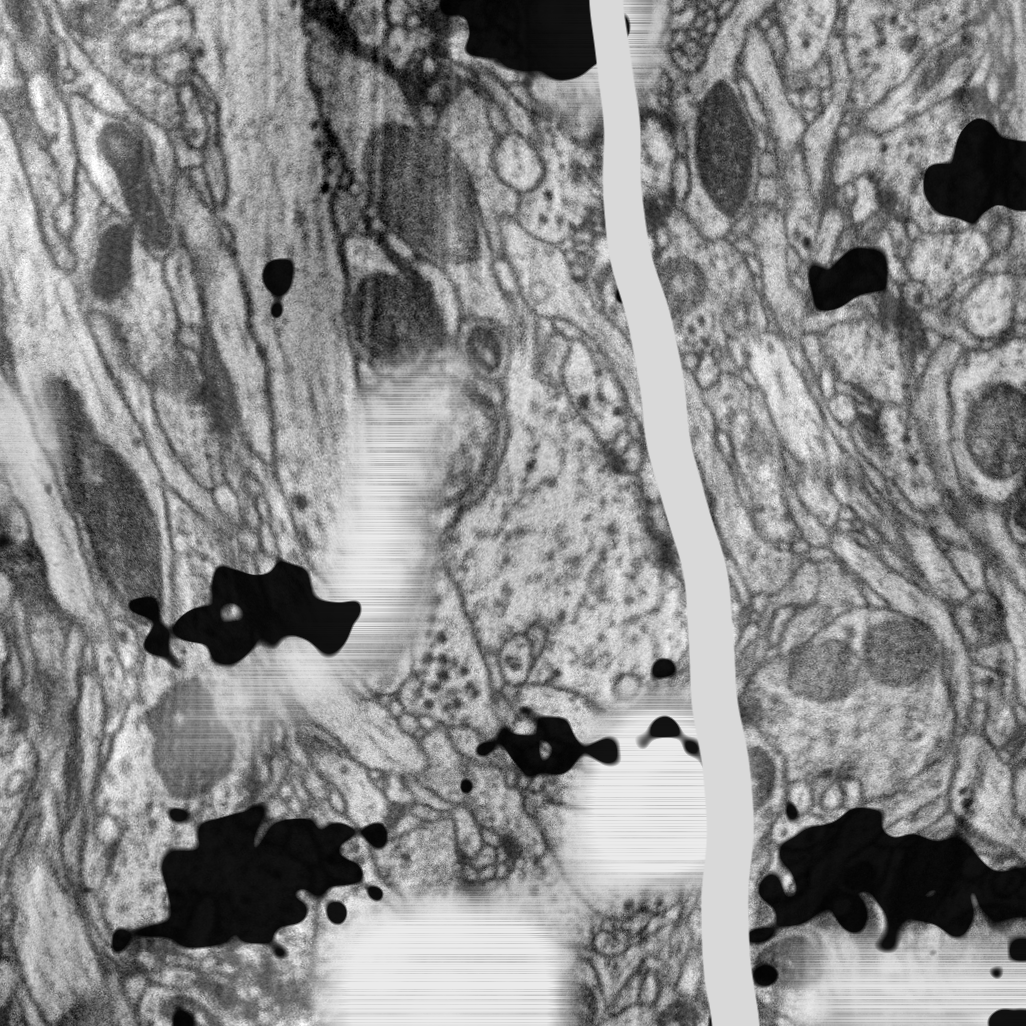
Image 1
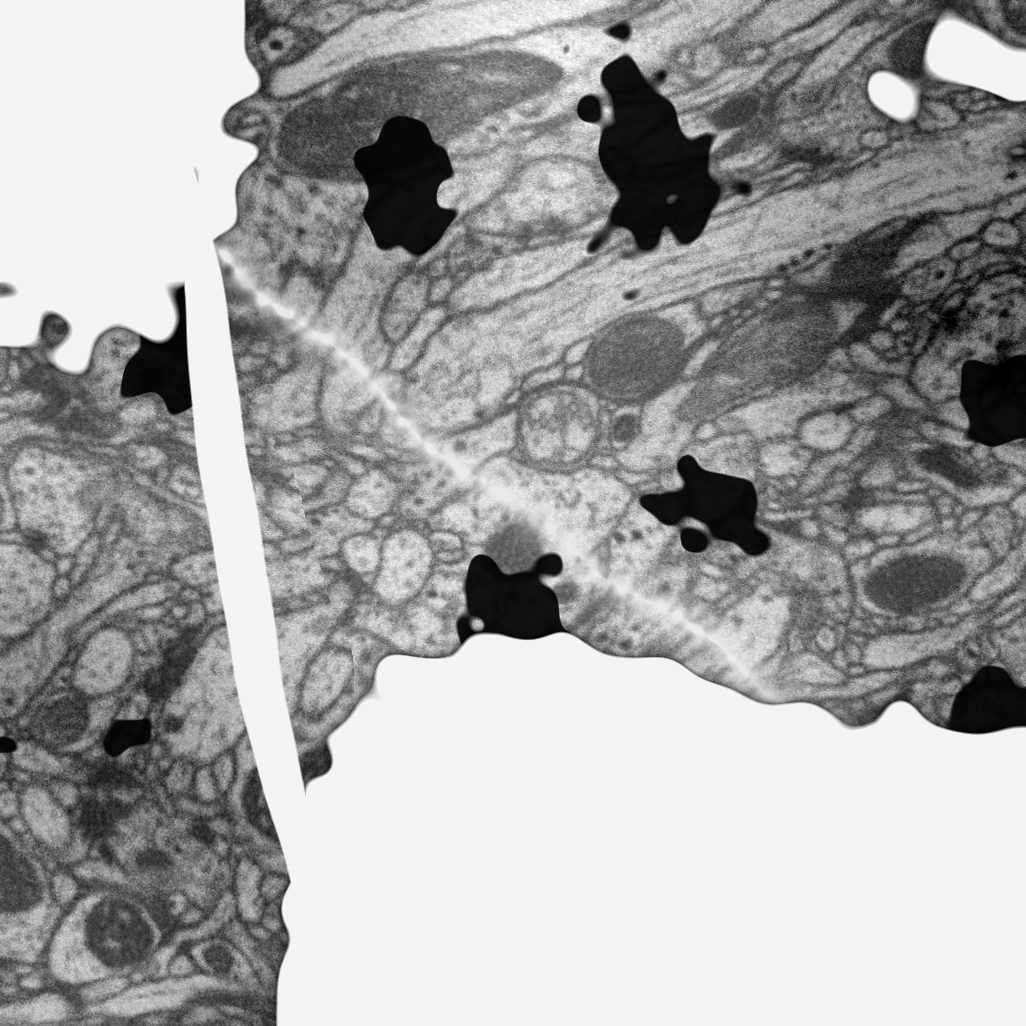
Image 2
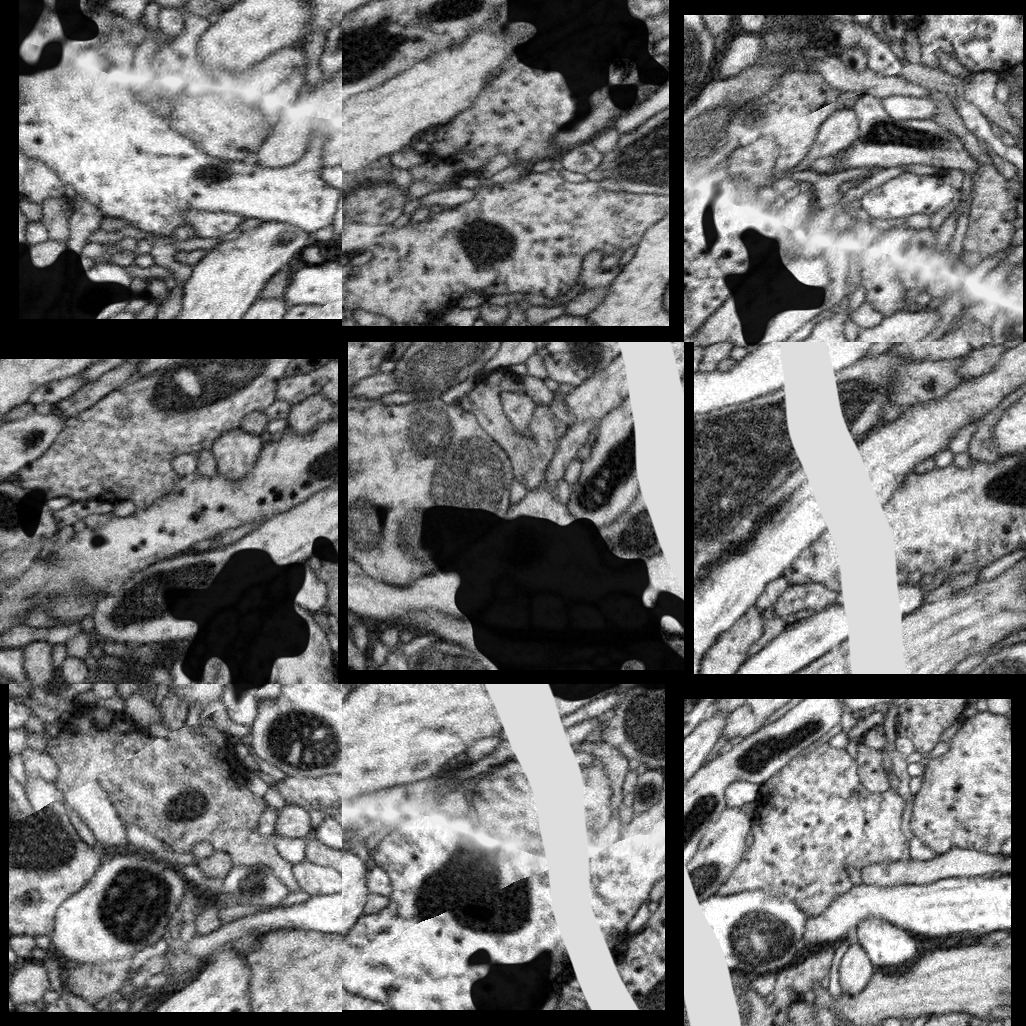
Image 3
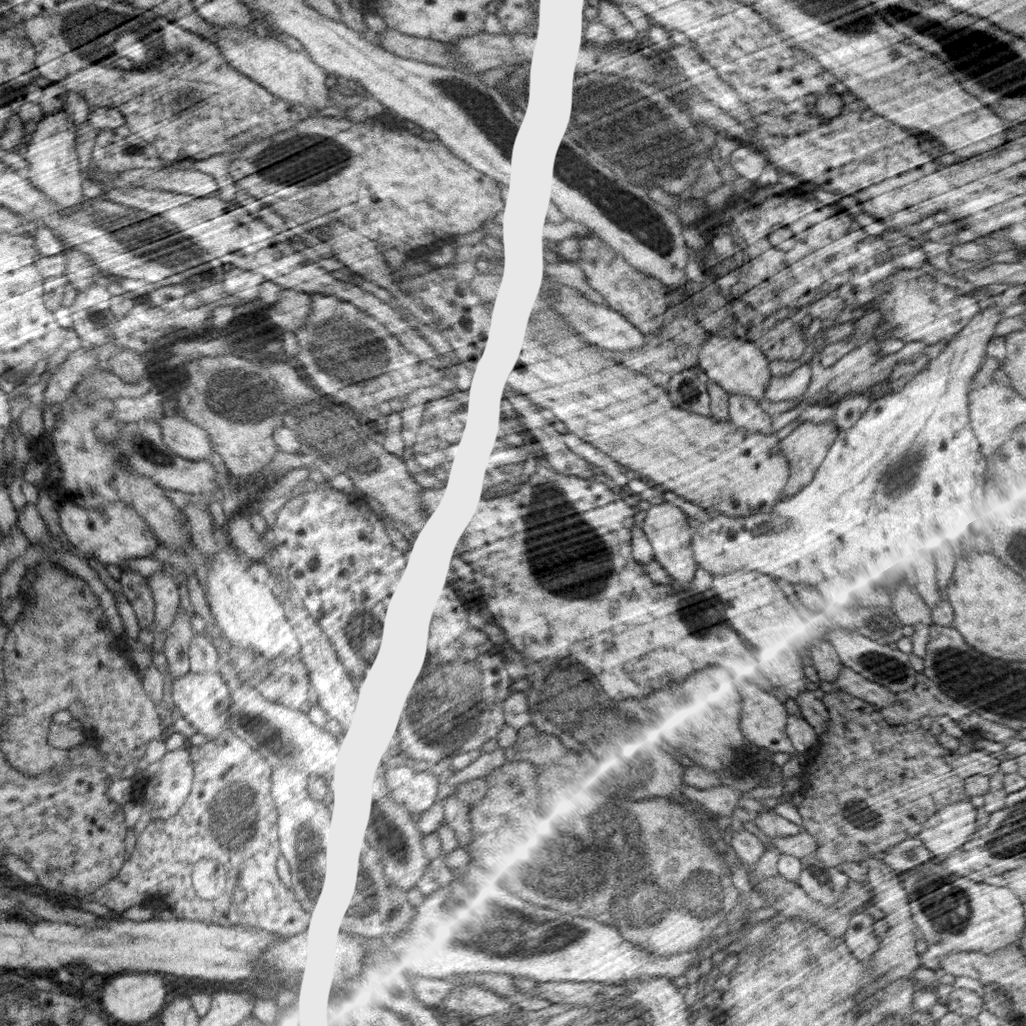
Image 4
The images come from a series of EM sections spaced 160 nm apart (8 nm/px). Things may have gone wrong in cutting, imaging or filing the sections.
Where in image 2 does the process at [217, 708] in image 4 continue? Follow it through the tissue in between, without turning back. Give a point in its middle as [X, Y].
[892, 651]

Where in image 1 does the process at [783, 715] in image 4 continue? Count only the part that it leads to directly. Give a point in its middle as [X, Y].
[571, 783]

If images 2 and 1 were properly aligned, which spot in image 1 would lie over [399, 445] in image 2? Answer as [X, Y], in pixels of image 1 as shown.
[394, 683]

